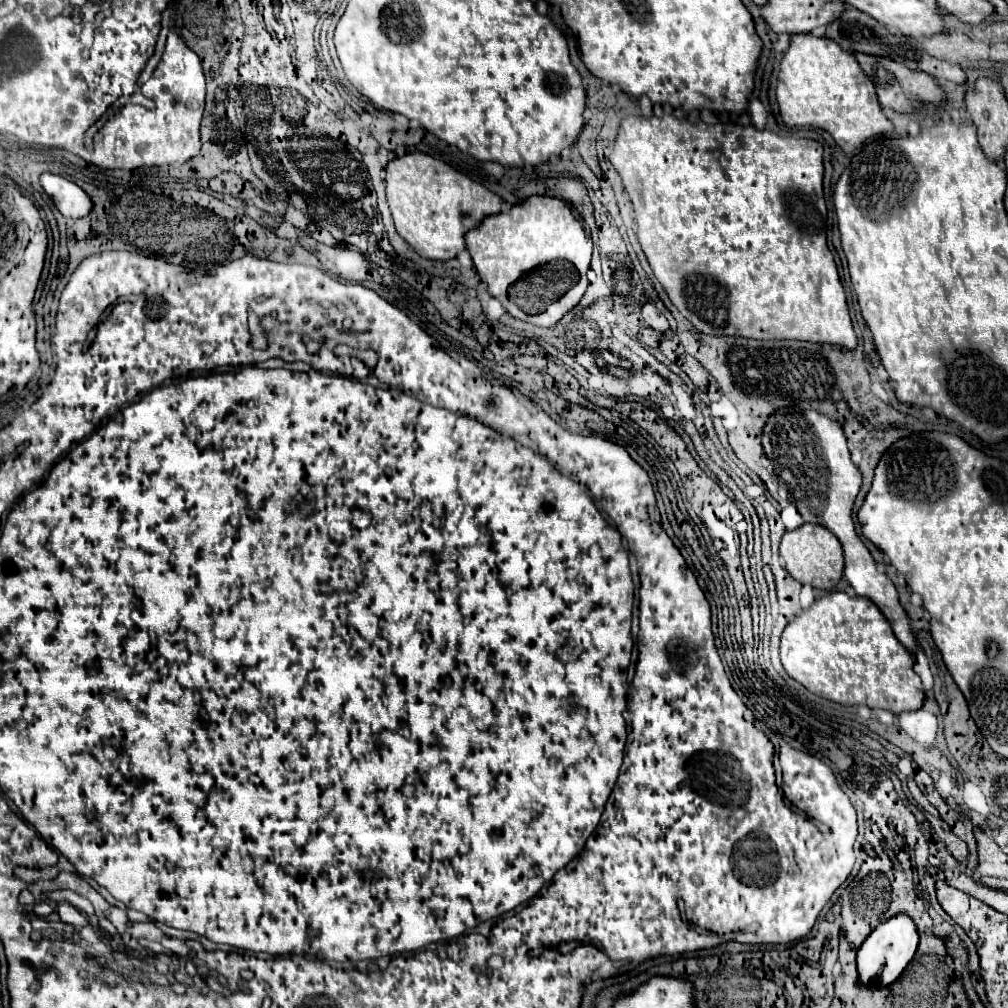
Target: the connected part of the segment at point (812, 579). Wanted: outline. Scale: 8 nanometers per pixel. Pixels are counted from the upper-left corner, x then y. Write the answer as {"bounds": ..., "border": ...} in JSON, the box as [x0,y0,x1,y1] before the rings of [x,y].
{"bounds":[779,523,843,591],"border":[[[805,523],[795,531],[785,531],[779,553],[785,561],[785,569],[793,579],[803,585],[811,585],[821,591],[833,589],[843,575],[843,549],[839,539],[825,527]]]}

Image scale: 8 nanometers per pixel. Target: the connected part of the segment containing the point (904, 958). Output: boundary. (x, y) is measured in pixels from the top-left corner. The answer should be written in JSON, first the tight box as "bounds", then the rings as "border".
{"bounds":[857,915,919,987],"border":[[[897,915],[889,919],[887,923],[881,923],[861,945],[857,951],[857,971],[859,971],[859,985],[871,985],[871,987],[887,987],[891,985],[903,969],[911,963],[915,951],[917,951],[919,935],[915,929],[915,923],[907,915]]]}

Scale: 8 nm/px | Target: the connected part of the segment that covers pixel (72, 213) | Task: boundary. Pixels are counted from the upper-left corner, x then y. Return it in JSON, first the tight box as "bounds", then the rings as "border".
{"bounds":[41,173,93,219],"border":[[[43,173],[41,175],[41,185],[53,199],[55,207],[67,217],[67,219],[81,219],[91,213],[93,203],[91,197],[73,181],[53,175],[53,173]]]}

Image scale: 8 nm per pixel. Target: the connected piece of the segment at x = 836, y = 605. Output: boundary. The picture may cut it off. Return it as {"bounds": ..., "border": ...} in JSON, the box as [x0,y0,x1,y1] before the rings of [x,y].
{"bounds":[781,593,925,713],"border":[[[831,593],[817,599],[809,609],[801,611],[781,633],[781,663],[789,677],[799,681],[805,689],[839,705],[867,705],[871,709],[903,713],[917,711],[925,701],[921,679],[913,671],[913,655],[897,641],[881,609],[877,609],[877,605],[865,597]]]}

